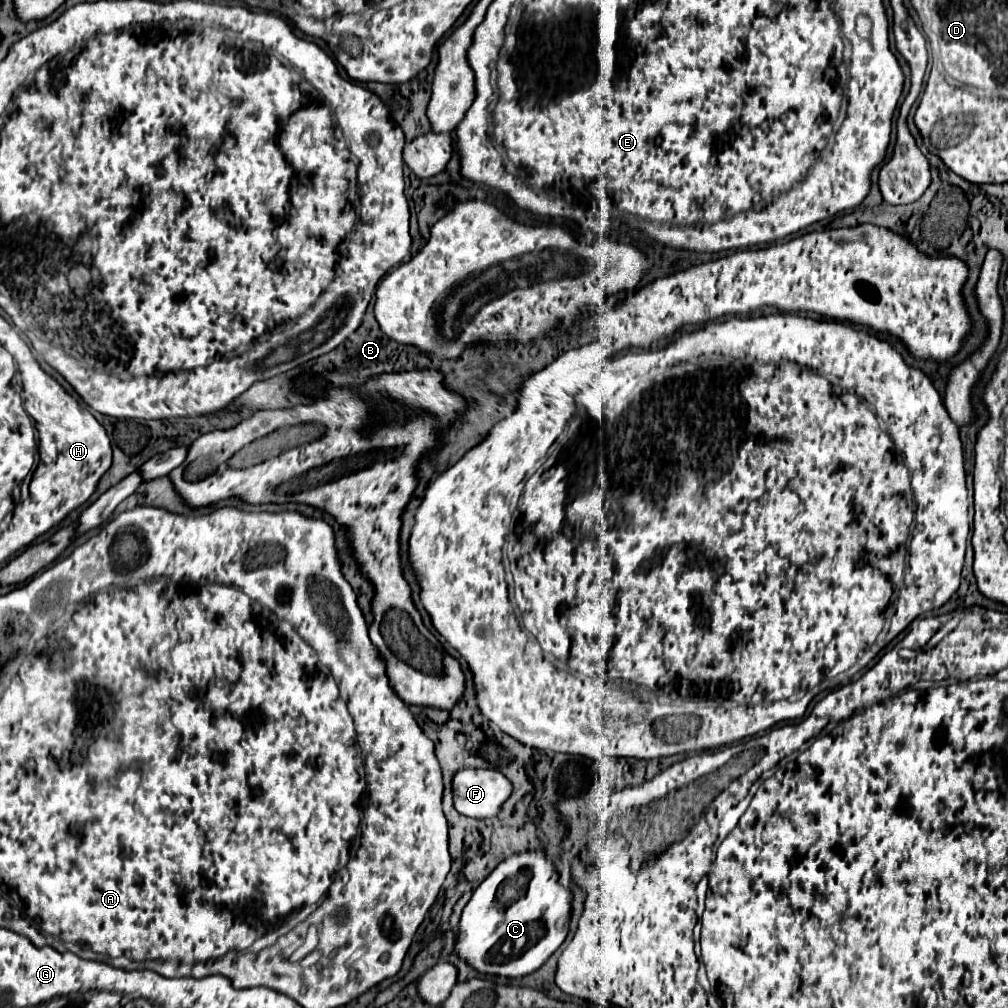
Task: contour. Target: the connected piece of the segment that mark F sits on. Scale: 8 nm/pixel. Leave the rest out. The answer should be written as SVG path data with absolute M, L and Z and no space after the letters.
M463 769L453 775L453 803L465 817L485 819L499 813L513 787L493 769Z

